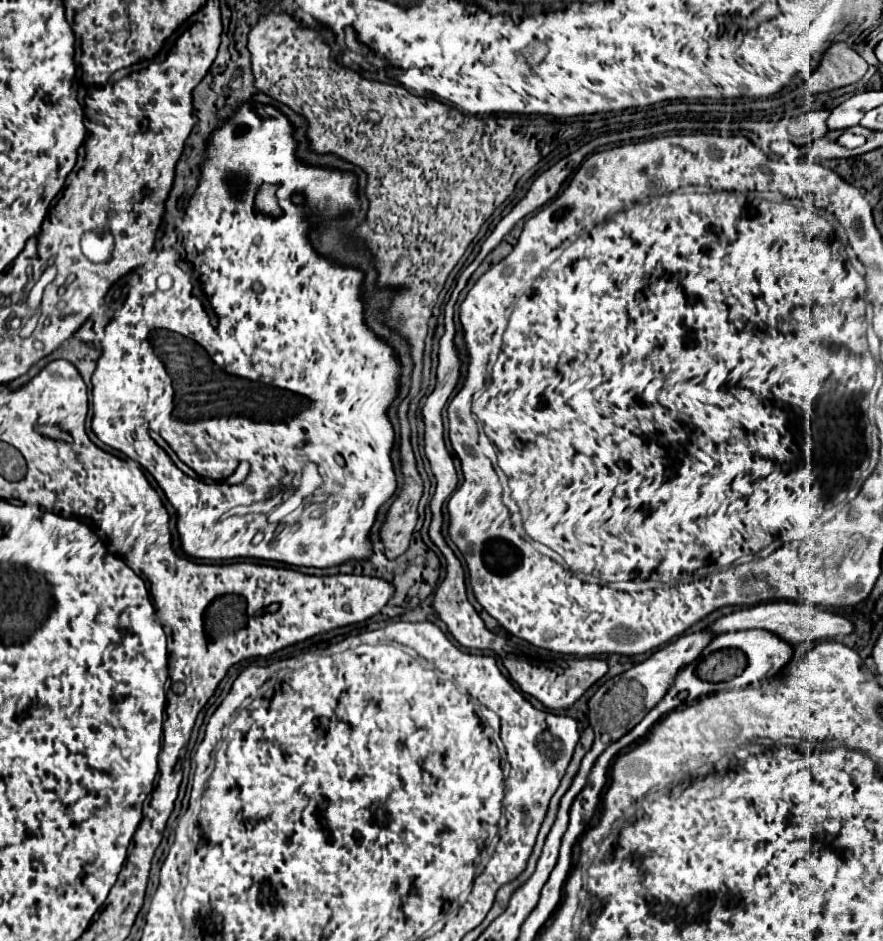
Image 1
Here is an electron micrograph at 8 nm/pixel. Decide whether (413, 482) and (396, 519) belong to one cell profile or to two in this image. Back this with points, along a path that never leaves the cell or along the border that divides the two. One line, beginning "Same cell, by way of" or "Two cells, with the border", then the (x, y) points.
Same cell, by way of (395, 518)

